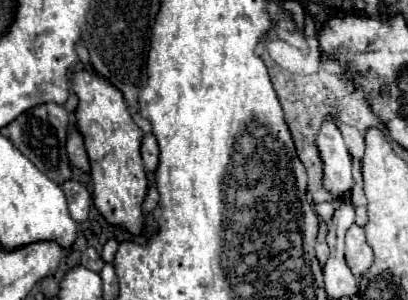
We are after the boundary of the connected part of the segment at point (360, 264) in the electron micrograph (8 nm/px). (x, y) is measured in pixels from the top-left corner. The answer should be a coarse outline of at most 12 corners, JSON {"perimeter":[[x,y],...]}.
{"perimeter":[[361,226],[345,236],[345,258],[355,276],[373,264],[373,250]]}

